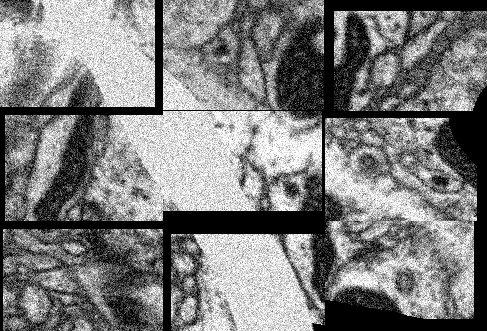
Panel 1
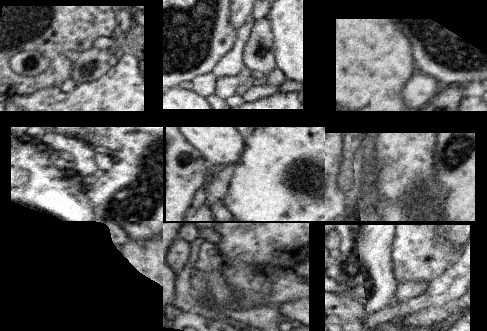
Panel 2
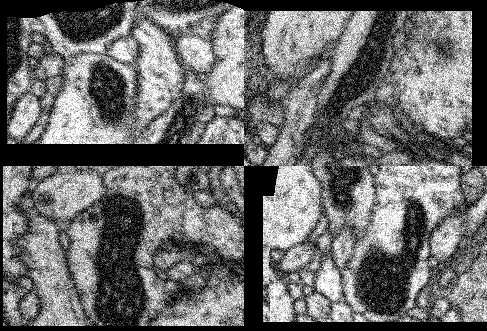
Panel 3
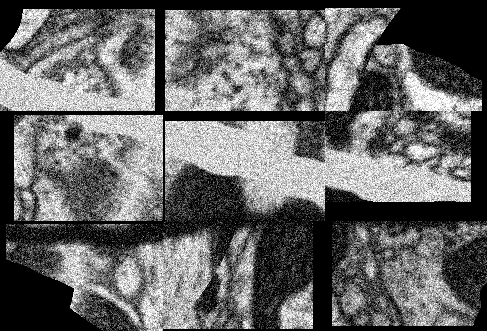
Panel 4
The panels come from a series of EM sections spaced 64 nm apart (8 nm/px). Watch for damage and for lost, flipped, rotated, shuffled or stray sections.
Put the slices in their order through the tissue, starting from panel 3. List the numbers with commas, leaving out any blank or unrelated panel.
3, 1, 2, 4

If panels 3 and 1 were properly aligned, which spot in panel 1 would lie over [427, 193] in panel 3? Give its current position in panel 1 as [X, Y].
[375, 15]

